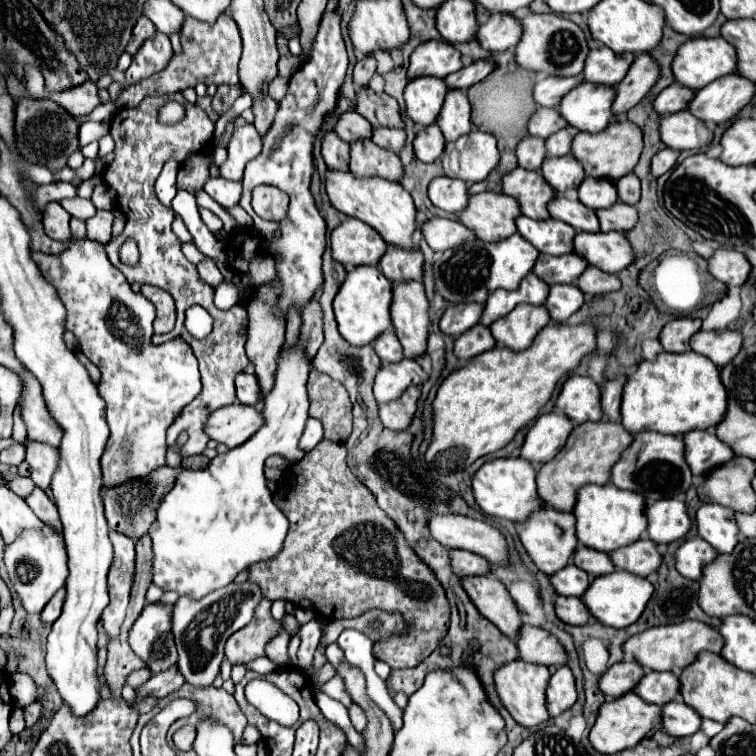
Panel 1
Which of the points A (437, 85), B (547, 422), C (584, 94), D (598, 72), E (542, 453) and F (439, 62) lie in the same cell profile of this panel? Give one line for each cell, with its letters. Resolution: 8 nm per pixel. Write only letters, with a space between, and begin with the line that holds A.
A
B E
C
D
F

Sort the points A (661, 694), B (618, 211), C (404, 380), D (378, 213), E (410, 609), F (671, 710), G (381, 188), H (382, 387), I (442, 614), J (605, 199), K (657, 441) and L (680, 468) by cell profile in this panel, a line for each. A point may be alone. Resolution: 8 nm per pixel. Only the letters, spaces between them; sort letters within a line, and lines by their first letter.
A
B
C H
D G
E I
F
J
K L

